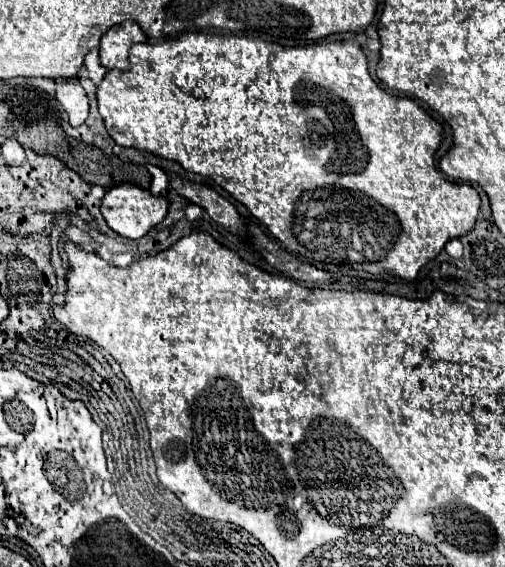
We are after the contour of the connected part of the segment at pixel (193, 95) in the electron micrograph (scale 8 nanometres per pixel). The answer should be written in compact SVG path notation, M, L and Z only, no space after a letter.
M185 33L165 43L137 43L129 51L129 71L107 71L97 89L99 113L105 121L107 133L121 147L135 147L157 157L177 161L183 169L199 173L221 185L235 201L243 203L251 215L267 225L267 229L293 253L333 265L347 265L357 271L383 273L391 271L403 279L415 279L419 269L433 259L449 239L461 237L475 225L479 213L479 195L471 185L451 183L435 167L435 151L441 143L441 125L427 115L413 99L391 95L383 91L367 71L367 59L355 41L329 41L307 47L281 47L277 43L211 33Z

